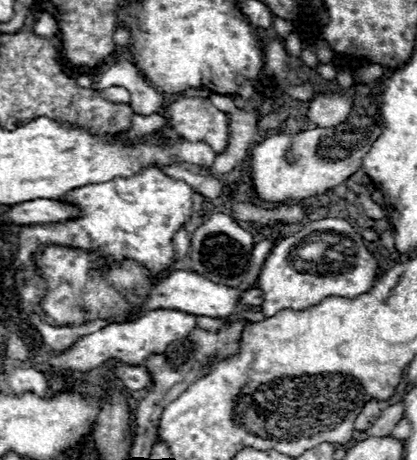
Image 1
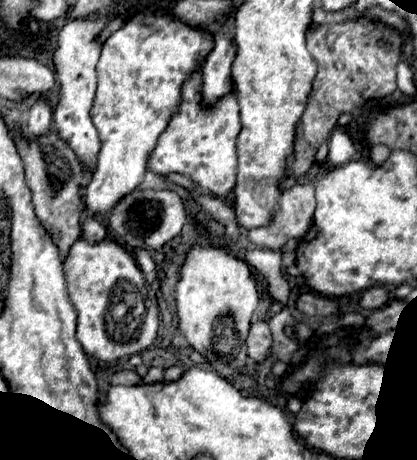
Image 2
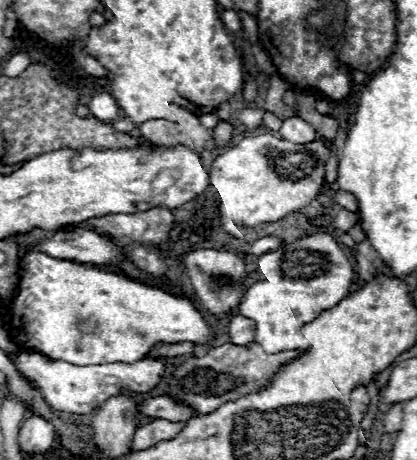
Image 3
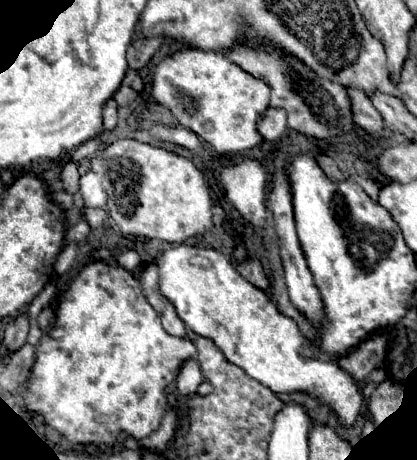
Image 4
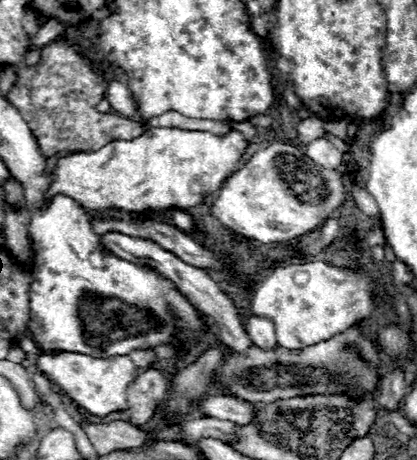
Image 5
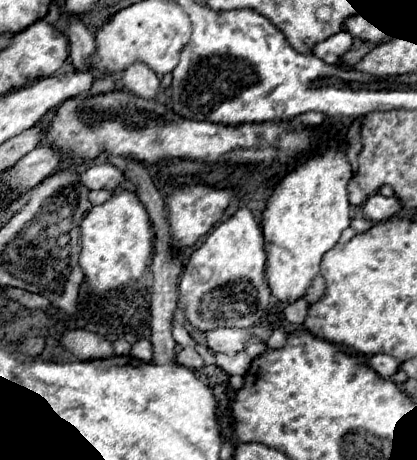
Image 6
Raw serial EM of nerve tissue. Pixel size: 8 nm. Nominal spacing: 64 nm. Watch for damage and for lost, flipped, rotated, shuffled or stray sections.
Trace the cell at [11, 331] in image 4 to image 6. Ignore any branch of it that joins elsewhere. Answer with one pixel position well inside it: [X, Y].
[416, 390]

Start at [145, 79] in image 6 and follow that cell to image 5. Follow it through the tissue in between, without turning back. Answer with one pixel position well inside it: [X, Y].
[149, 389]

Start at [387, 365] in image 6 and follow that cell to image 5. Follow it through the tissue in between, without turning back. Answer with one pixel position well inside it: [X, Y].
[259, 24]

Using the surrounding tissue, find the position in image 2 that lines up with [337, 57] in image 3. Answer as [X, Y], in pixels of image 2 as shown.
[317, 392]

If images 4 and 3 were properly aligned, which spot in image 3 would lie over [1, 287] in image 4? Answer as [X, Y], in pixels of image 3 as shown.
[283, 3]

